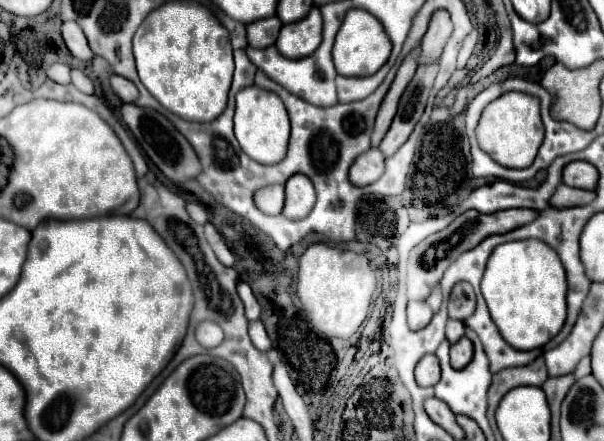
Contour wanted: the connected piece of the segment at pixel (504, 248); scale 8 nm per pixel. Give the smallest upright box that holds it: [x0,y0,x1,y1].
[481,240,567,350]

